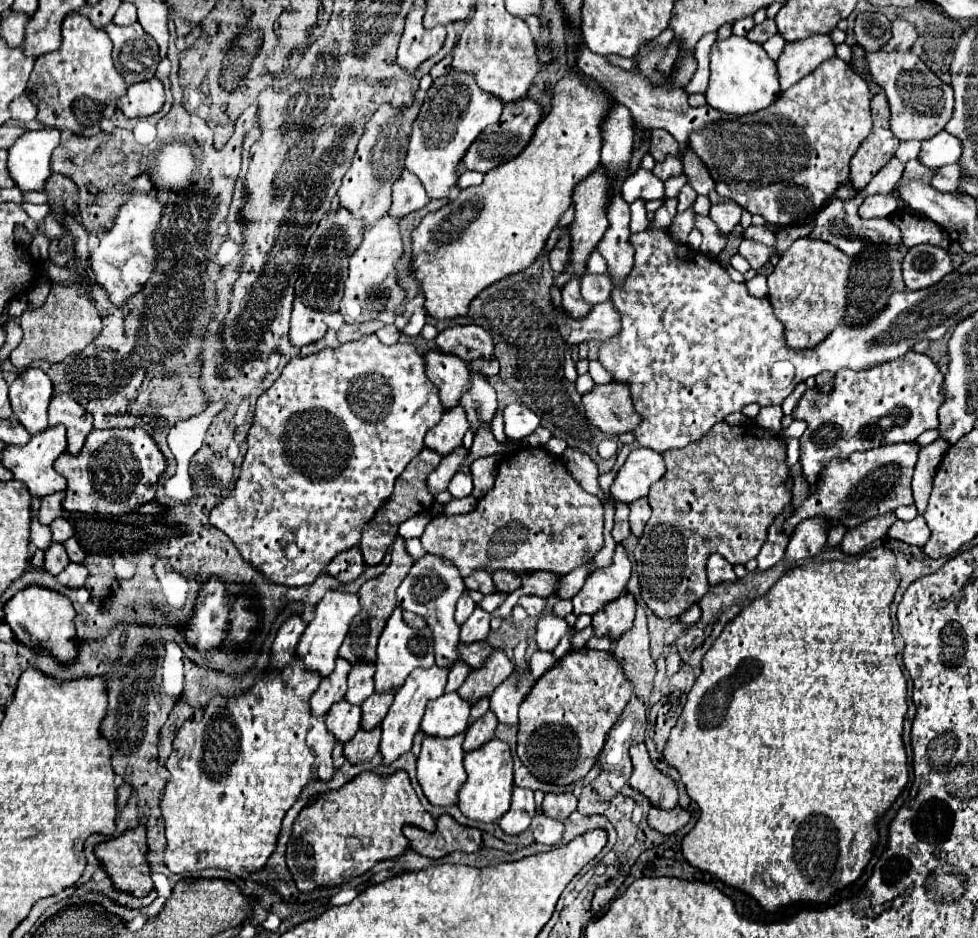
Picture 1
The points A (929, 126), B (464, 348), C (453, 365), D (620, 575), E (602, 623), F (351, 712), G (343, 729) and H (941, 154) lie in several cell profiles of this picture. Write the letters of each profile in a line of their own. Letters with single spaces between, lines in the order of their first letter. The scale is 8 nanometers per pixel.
A
B
C
D
E
F G
H

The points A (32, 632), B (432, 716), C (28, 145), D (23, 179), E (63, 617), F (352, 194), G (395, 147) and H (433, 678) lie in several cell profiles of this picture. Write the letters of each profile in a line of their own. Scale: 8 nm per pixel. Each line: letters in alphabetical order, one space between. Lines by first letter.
A E
B
C D
F G
H

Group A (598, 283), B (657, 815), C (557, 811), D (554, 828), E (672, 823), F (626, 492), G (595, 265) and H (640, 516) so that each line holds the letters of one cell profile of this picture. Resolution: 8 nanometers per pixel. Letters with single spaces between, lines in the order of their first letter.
A
B E
C
D
F
G
H

